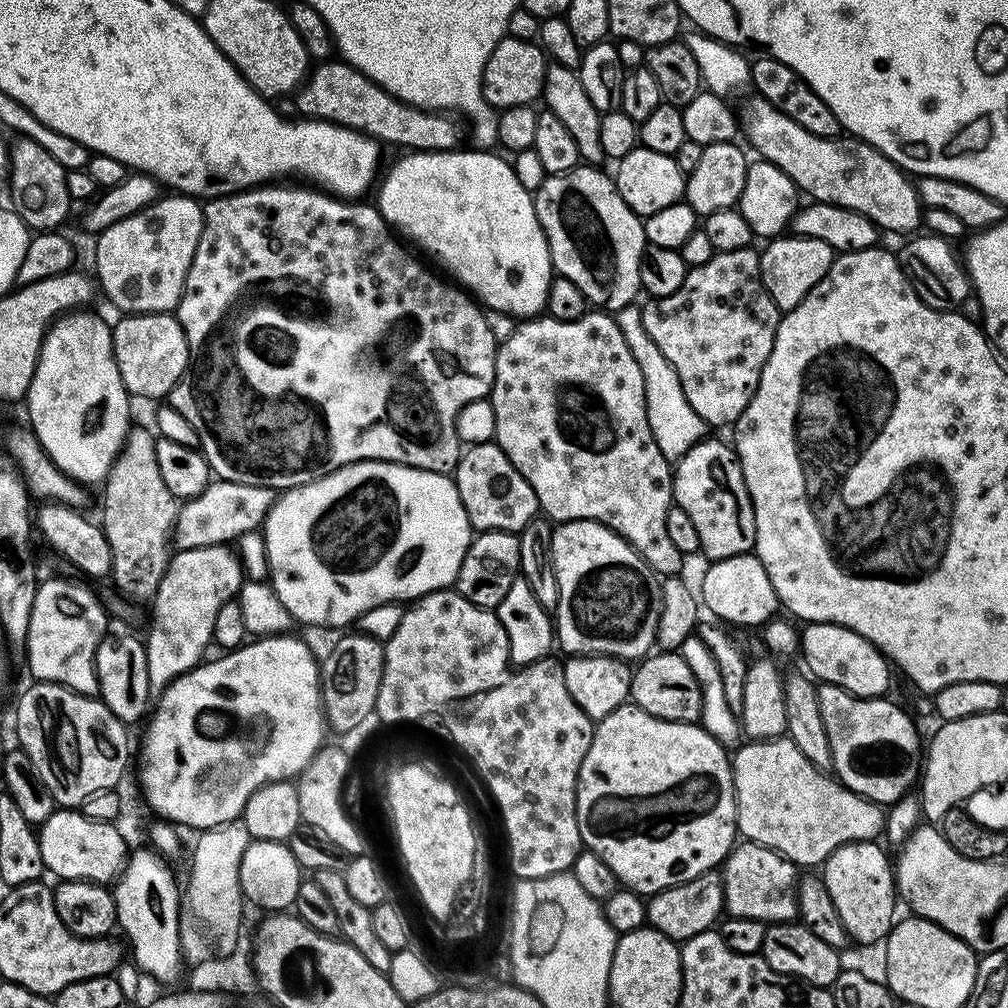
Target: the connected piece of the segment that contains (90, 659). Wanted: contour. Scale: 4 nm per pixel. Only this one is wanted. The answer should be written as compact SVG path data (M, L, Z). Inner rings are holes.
M48 580L36 589L34 606L30 610L30 626L26 637L28 648L28 668L32 671L31 679L46 684L60 684L83 696L99 697L99 678L96 673L95 656L99 644L109 635L108 620L110 612L100 605L100 600L84 584L76 580Z

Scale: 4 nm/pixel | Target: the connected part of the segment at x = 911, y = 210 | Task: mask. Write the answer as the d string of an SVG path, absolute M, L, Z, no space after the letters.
M757 95L751 99L744 116L742 112L742 132L752 143L751 151L756 151L759 159L778 166L778 170L789 176L805 197L818 204L833 204L861 212L883 231L885 228L888 232L912 234L921 227L922 205L916 185L909 173L901 170L886 153L864 140L822 138L810 134L810 130L802 130L794 118L786 118L786 114L777 110L769 100Z

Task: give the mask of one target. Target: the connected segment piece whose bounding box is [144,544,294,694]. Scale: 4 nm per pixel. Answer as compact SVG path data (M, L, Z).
M216 544L214 547L196 547L179 549L180 556L173 555L168 562L166 574L162 574L162 582L156 595L150 601L153 624L148 628L148 638L144 644L146 666L149 668L151 691L159 694L179 676L185 676L205 659L204 647L213 643L214 620L224 603L238 597L242 610L242 621L248 634L284 634L293 627L294 621L290 610L278 602L278 594L274 594L271 583L244 582L245 575L239 555L236 555L227 545Z

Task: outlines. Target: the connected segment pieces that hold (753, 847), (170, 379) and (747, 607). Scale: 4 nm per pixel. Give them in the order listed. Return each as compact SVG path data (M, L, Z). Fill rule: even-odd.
M740 842L733 847L722 865L724 912L738 918L765 922L792 922L797 919L797 865L761 844Z
M142 312L124 314L117 324L111 325L112 349L118 366L118 374L122 374L122 382L133 397L145 396L148 400L156 400L159 396L167 397L172 387L178 383L188 371L188 343L179 320L172 312Z
M755 554L731 556L709 563L707 566L709 568L705 570L704 577L700 580L698 596L703 607L705 609L708 607L717 616L713 616L717 621L725 625L741 624L744 628L759 629L777 615L778 601L774 586L770 582L770 574L766 574L762 562Z

